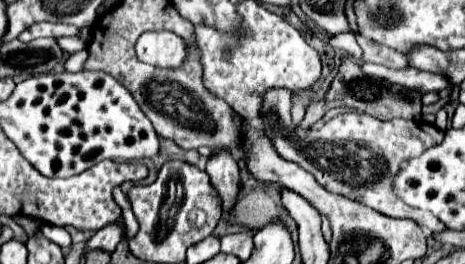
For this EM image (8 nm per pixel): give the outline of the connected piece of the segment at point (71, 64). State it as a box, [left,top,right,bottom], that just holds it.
[63,50,87,72]

